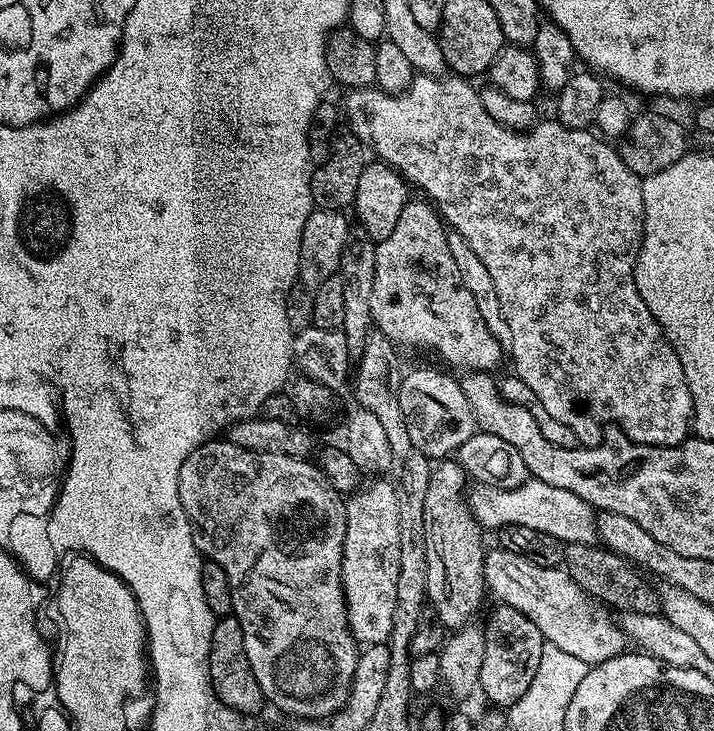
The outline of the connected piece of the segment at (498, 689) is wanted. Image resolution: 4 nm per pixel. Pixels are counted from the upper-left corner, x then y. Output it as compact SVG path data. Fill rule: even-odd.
M497 607L497 612L483 625L486 654L482 654L482 670L480 671L479 691L489 700L489 705L500 710L511 708L526 689L534 682L534 673L538 670L538 662L542 659L544 635L522 614L513 608Z

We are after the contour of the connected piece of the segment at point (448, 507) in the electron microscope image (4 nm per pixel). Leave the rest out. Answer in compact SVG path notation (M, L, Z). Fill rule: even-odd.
M444 458L433 467L430 486L426 486L426 510L424 511L424 533L426 534L426 578L428 579L428 604L438 610L445 629L455 630L469 623L480 606L480 599L486 596L484 583L485 533L472 512L466 493L470 488L470 477L463 465L452 458Z

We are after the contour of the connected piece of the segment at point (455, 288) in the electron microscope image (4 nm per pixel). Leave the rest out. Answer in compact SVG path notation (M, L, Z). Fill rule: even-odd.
M409 199L390 238L381 240L376 245L374 294L370 294L373 325L377 329L381 328L392 340L429 344L430 347L437 348L444 359L454 364L472 368L471 370L492 370L502 355L501 346L494 334L490 334L470 290L466 290L458 266L454 266L454 254L450 254L445 221L431 203L421 200Z

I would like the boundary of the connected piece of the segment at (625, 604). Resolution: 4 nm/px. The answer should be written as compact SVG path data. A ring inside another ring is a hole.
M569 544L564 550L562 567L583 592L595 597L601 604L617 613L633 612L634 614L650 614L651 616L661 615L659 591L655 587L652 589L636 573L639 571L617 552L605 550L596 544Z

